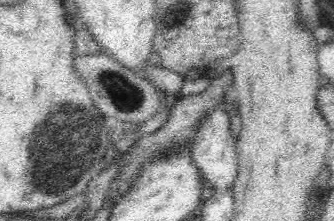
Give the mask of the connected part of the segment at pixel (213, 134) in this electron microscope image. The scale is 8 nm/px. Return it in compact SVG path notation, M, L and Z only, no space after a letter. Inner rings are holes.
M222 100L220 107L209 112L201 120L190 146L194 165L200 170L202 178L206 182L210 182L214 191L233 188L238 172L238 155L235 147L237 140L230 132L228 112L229 110Z

